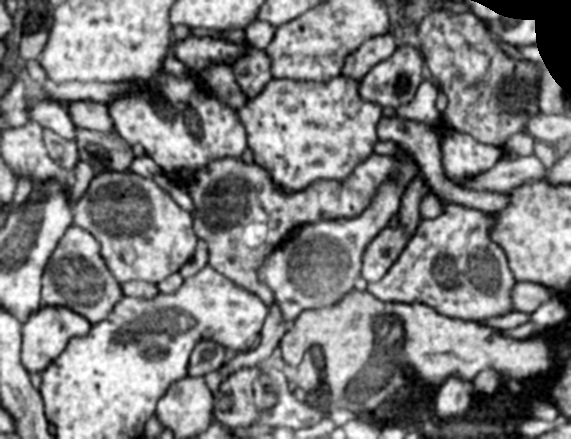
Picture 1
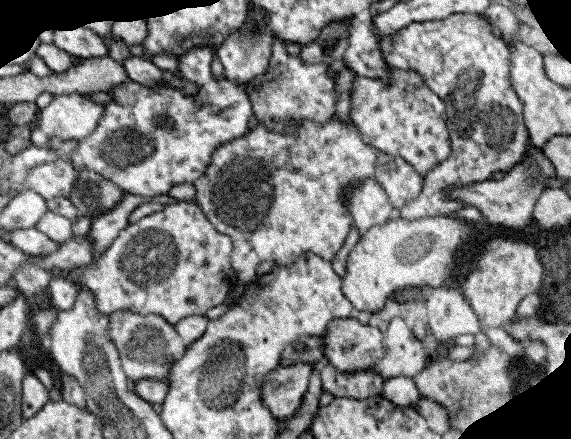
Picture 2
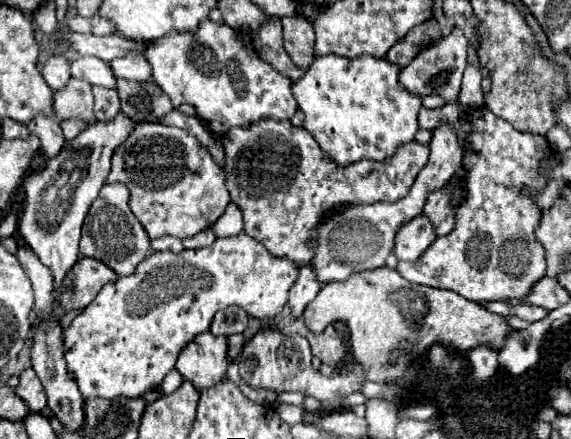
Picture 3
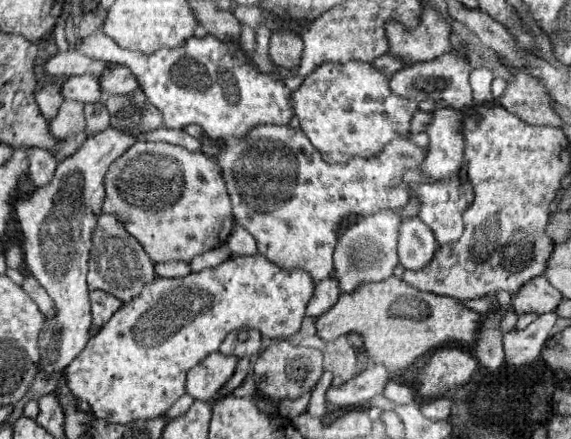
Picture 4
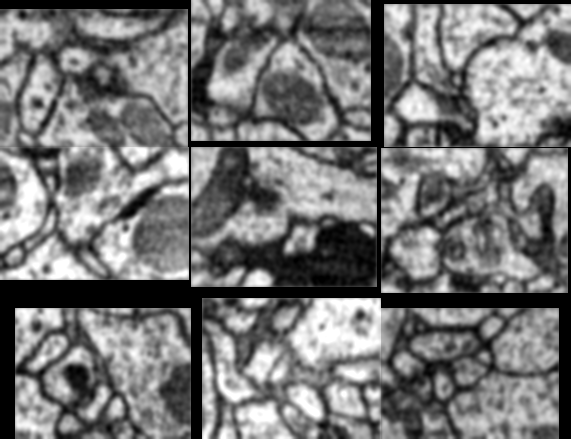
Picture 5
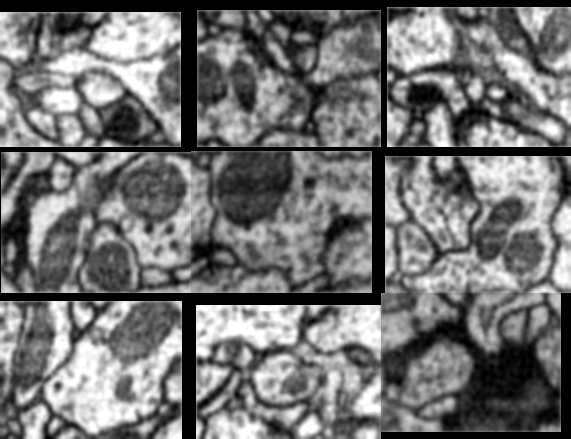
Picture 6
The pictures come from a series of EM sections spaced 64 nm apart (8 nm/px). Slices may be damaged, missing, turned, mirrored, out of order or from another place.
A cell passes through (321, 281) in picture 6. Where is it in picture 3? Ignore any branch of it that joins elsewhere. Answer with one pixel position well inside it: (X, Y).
(307, 288)

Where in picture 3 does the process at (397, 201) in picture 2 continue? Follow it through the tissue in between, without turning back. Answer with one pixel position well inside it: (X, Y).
(416, 236)

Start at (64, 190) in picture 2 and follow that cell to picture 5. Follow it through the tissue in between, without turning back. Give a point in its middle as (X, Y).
(346, 399)

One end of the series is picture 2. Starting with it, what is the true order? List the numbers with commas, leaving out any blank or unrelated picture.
2, 6, 4, 3, 1, 5

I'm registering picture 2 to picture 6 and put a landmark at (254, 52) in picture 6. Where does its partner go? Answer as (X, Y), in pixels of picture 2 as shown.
(160, 96)

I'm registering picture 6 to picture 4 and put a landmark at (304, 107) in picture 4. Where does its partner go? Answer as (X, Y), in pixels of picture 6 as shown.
(317, 115)

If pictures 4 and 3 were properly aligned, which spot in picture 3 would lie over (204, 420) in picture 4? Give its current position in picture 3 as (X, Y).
(192, 396)

